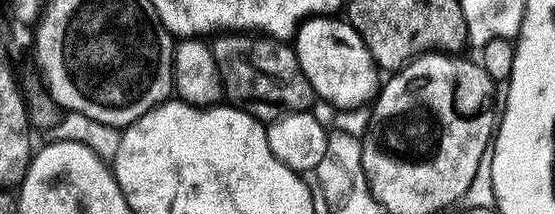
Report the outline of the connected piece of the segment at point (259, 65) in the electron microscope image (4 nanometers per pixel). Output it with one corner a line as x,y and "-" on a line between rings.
221,33
212,40
211,46
215,65
219,65
224,98
240,111
246,111
262,121
272,121
281,115
307,111
314,106
312,103
315,103
315,96
311,81
307,81
299,65
296,50
288,42
262,37
257,33

